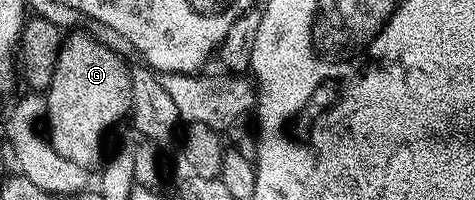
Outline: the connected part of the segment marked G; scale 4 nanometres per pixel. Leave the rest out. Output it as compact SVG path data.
M73 29L69 33L73 34L63 39L46 91L46 137L60 156L92 168L101 161L100 141L108 126L131 111L132 89L129 63L124 63L106 43L80 29Z

